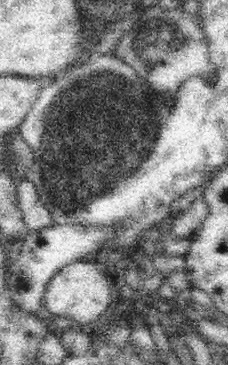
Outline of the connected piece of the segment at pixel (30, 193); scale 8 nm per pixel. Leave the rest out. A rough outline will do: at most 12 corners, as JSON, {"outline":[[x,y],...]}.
{"outline":[[30,177],[16,185],[16,207],[30,231],[52,225]]}

